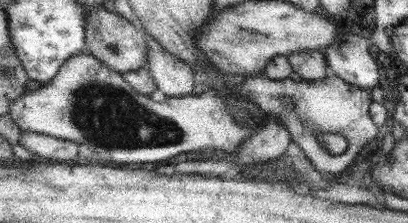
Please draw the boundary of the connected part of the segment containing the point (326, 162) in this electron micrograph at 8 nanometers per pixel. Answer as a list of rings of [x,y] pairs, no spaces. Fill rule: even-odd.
[[[329,74],[319,80],[294,81],[292,79],[271,80],[258,75],[246,77],[236,92],[245,101],[256,104],[269,117],[279,121],[279,125],[289,134],[289,139],[322,176],[331,178],[335,174],[343,174],[341,170],[353,162],[353,156],[359,152],[359,146],[369,142],[377,134],[377,126],[369,116],[369,105],[372,103],[370,90],[346,83],[344,80]],[[315,134],[339,134],[347,142],[347,150],[333,156],[319,143]]]

